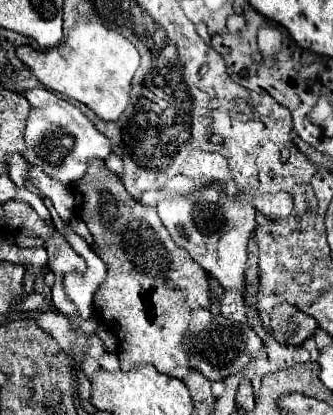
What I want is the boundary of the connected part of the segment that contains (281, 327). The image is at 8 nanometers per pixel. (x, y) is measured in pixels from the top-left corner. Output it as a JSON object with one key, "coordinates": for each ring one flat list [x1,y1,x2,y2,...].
{"coordinates":[[279,304,279,308,273,308,271,312,269,332,279,344,301,346,309,336,313,336,315,328,317,320,291,304]]}

